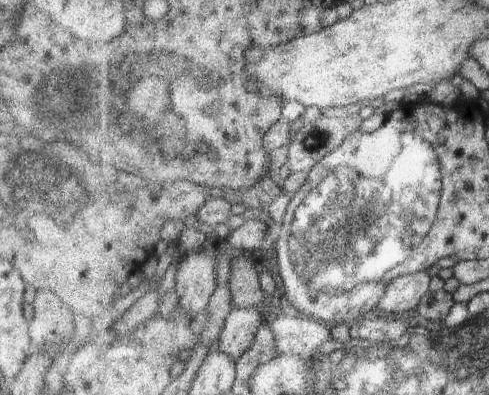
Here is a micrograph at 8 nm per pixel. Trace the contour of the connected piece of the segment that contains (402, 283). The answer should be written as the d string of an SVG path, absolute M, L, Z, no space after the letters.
M427 272L404 274L392 282L378 307L391 313L406 313L416 309L430 291L432 277Z

